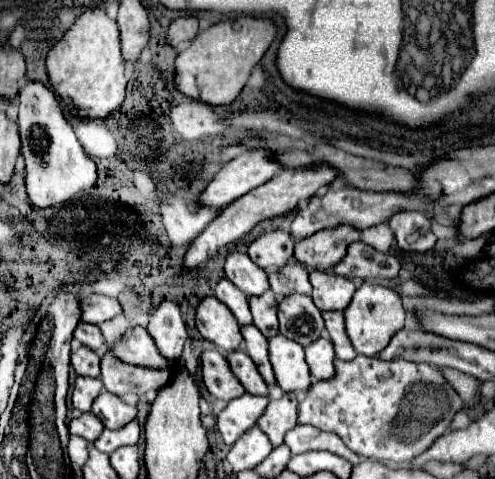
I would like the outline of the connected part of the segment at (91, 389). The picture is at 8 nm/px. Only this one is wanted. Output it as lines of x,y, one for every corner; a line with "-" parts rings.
77,377
75,387
73,387
73,407
79,411
91,411
91,405
95,397
103,391
103,383
93,377

